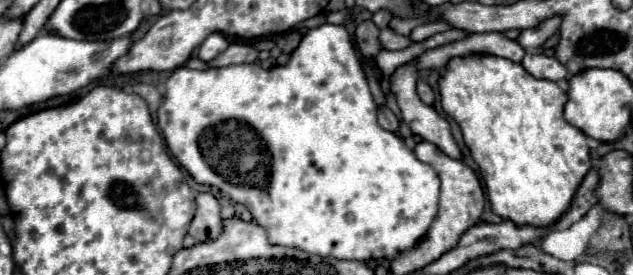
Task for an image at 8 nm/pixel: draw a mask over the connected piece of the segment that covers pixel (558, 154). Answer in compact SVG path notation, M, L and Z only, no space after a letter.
M484 53L452 57L438 89L442 109L460 125L480 167L492 211L516 225L556 223L590 169L586 135L562 117L566 93L554 81L532 77L520 63Z

